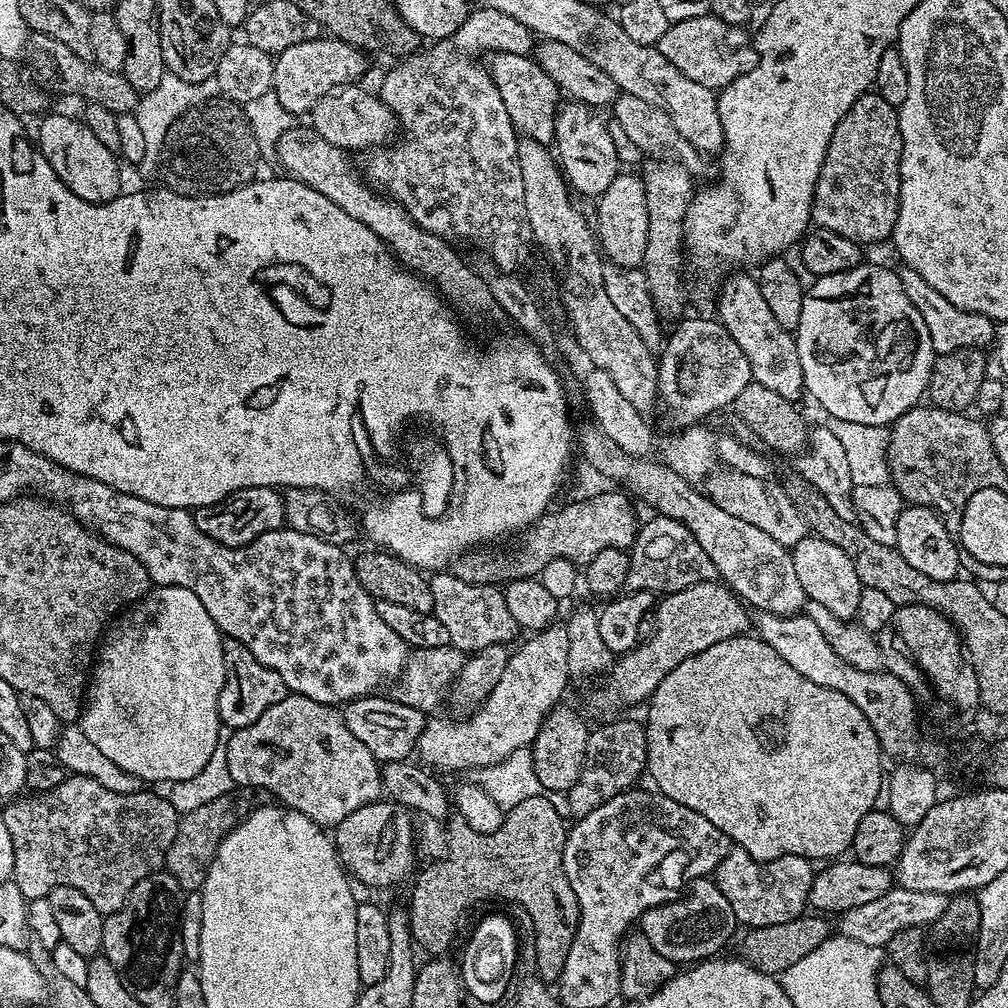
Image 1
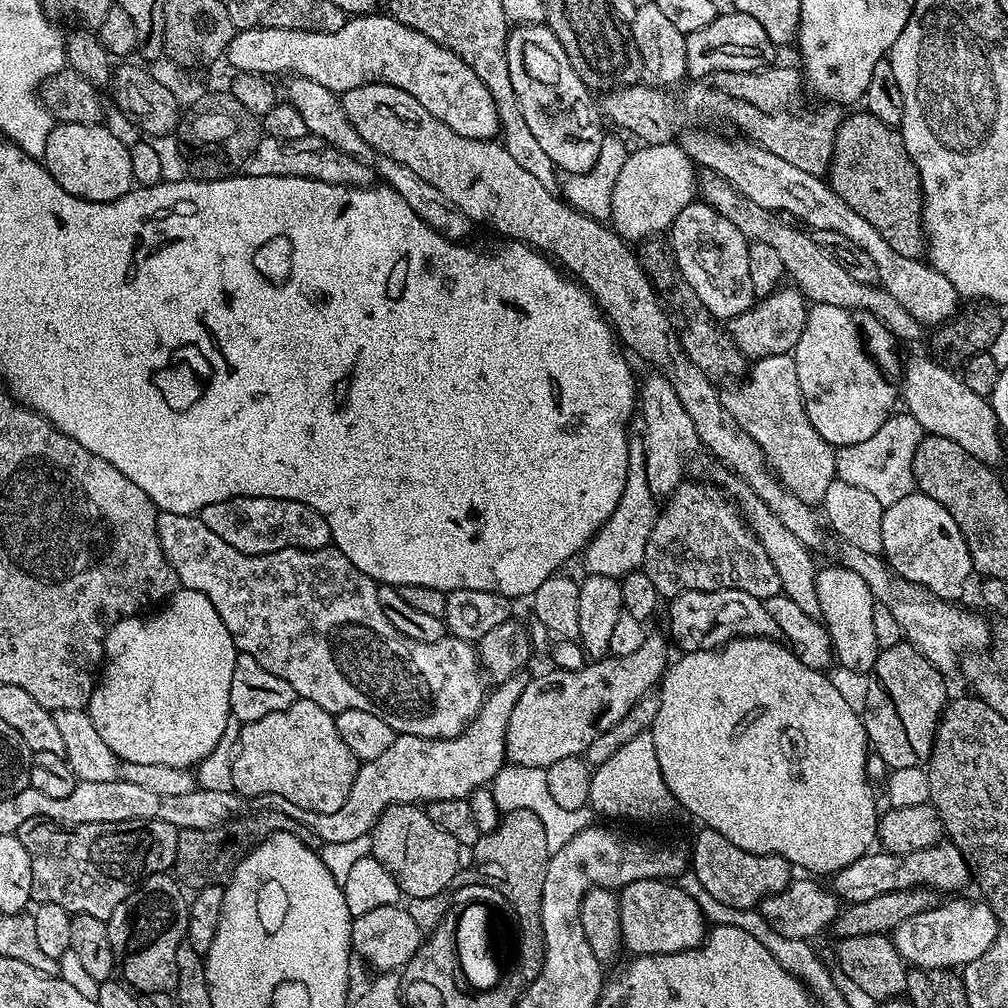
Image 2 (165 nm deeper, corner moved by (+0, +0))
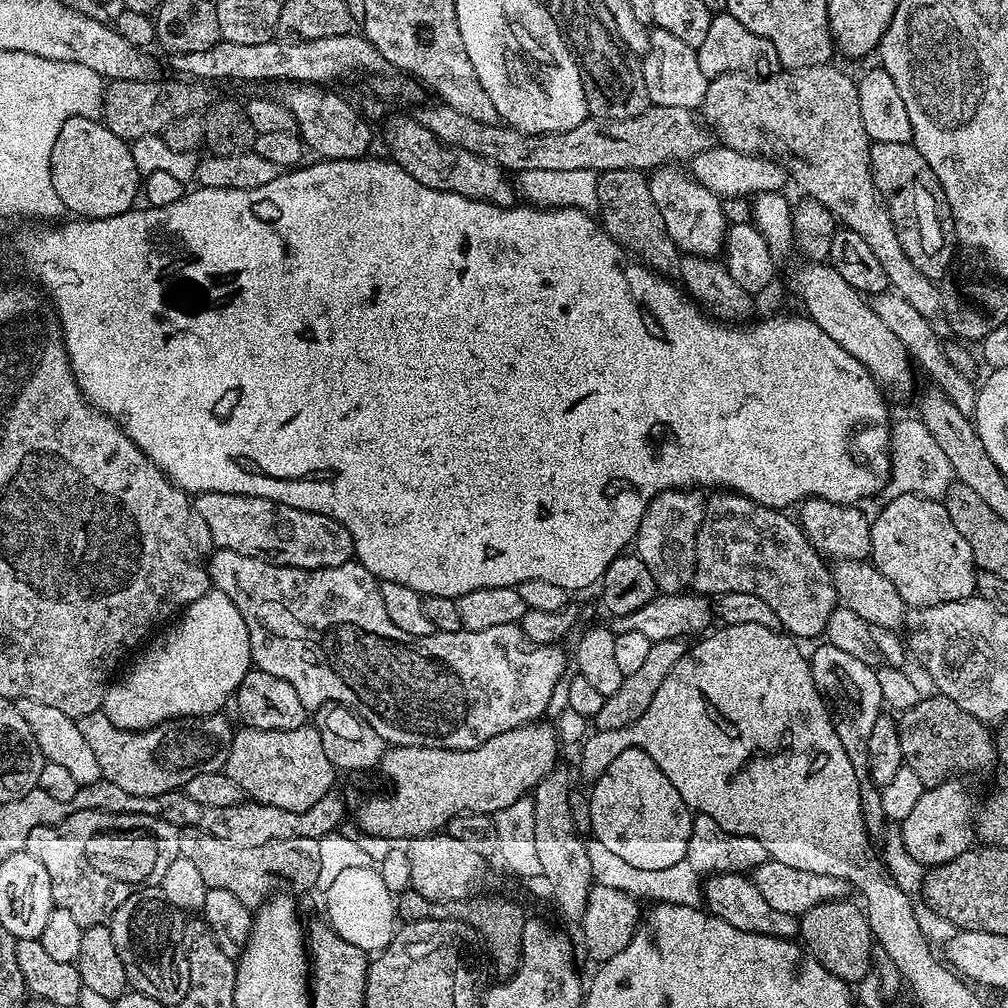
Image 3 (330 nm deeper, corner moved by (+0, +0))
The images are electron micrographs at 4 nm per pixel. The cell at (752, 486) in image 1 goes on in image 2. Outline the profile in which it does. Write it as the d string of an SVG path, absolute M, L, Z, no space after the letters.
M837 539L835 543L837 556L835 559L843 567L857 571L862 576L870 588L875 603L886 606L890 614L894 614L898 626L902 626L904 640L915 646L939 672L951 674L955 668L957 671L962 660L960 651L963 648L976 650L983 640L985 643L986 628L984 632L983 622L974 613L959 608L961 606L959 603L940 600L930 590L902 578L892 570L881 553L858 550L854 542L842 539Z

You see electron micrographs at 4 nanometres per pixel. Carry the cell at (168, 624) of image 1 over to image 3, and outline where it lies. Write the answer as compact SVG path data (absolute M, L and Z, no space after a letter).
M209 587L202 598L190 602L190 606L168 627L172 626L164 633L161 631L139 653L140 661L105 691L102 710L114 726L142 732L181 716L219 713L223 709L220 707L233 699L242 678L246 678L253 667L246 621L238 614L238 606L217 588Z

